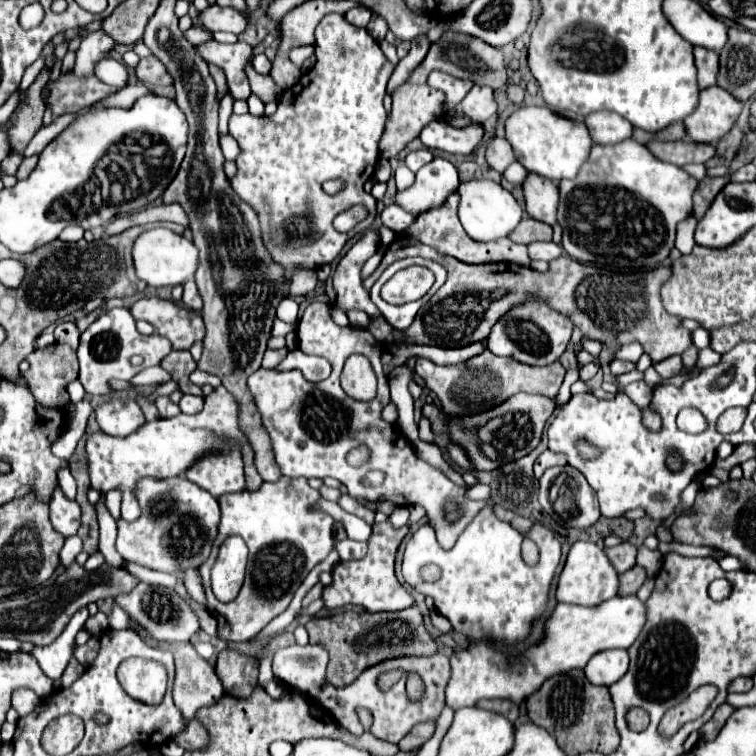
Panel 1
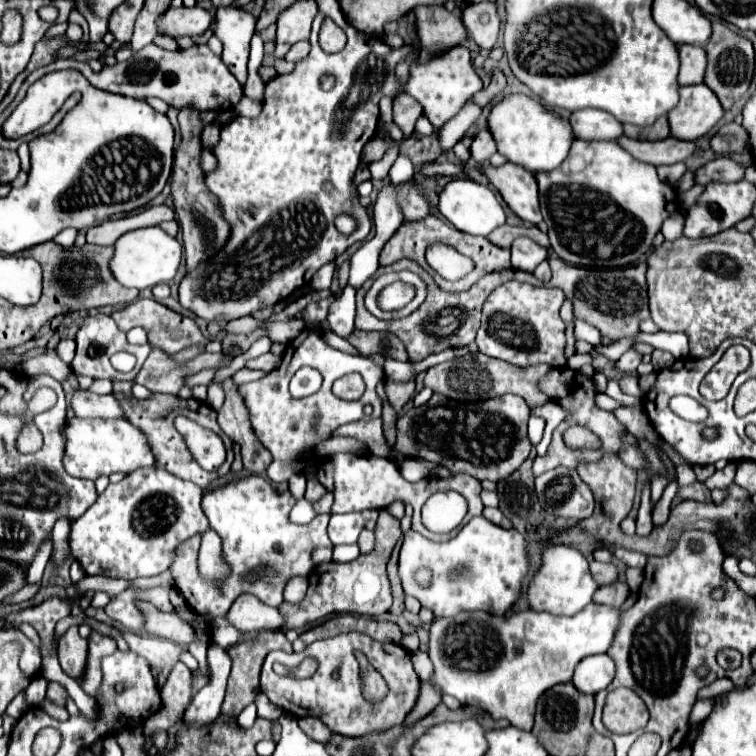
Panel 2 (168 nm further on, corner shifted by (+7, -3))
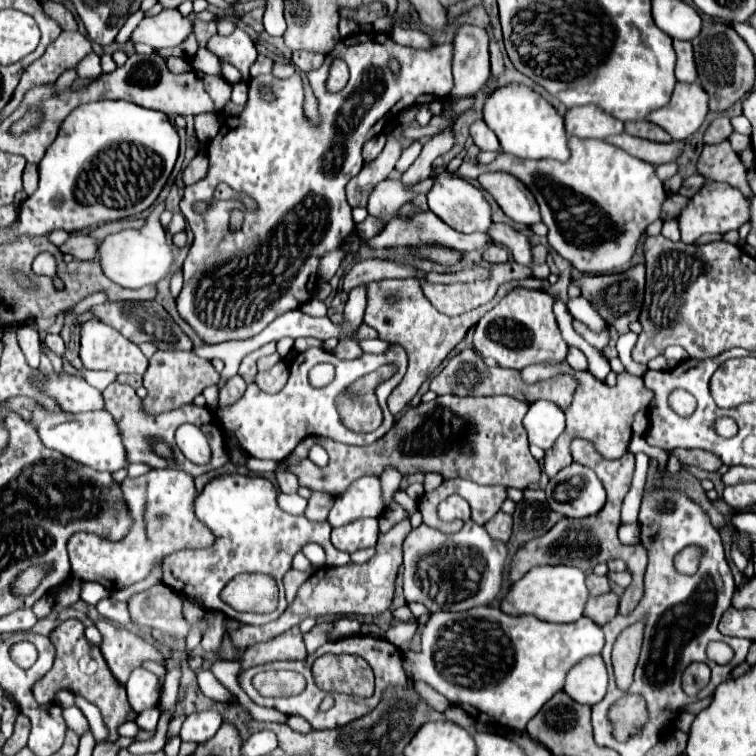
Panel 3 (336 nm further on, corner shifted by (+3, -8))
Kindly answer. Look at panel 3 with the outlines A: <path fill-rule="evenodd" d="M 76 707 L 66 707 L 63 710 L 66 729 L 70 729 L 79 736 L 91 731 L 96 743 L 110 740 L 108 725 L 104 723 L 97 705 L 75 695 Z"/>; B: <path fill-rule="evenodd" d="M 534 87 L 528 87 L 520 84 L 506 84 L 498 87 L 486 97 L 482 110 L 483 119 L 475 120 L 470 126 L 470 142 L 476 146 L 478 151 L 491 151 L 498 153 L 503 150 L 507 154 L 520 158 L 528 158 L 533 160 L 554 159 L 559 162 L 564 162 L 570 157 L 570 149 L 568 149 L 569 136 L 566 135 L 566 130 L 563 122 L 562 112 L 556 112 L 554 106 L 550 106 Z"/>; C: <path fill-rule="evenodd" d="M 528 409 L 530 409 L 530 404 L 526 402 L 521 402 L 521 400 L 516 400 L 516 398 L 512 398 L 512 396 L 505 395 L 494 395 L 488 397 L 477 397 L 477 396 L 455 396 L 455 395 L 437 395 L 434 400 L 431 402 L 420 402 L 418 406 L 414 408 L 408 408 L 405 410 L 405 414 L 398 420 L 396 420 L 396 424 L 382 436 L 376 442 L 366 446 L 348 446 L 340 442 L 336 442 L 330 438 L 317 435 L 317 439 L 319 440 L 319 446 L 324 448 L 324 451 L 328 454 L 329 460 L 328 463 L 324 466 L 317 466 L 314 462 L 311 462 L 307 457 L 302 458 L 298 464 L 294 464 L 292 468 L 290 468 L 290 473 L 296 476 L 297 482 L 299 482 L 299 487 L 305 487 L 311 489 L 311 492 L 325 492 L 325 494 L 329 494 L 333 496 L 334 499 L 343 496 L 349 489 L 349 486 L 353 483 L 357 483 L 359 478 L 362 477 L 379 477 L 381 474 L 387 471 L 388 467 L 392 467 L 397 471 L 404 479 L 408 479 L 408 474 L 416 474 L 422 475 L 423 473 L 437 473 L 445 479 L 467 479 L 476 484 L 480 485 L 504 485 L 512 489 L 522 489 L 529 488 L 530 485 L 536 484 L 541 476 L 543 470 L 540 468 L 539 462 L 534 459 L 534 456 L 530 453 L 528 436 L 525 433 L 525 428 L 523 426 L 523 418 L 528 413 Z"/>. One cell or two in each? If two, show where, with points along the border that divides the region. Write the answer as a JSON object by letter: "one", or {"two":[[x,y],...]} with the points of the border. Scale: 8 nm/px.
{"A":{"two":[[76,707],[83,713],[90,730]]},"B":{"two":[[483,119],[497,138],[501,149]]},"C":"one"}

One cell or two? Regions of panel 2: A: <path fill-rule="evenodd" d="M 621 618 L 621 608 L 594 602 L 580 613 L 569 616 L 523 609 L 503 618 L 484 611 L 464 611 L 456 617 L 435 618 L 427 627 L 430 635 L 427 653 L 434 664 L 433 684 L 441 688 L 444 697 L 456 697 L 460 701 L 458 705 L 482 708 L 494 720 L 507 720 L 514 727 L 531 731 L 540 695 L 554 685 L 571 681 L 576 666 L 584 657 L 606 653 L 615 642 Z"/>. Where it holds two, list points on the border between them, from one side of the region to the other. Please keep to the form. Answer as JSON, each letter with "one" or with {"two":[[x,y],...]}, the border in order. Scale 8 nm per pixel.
{"A":"one"}

